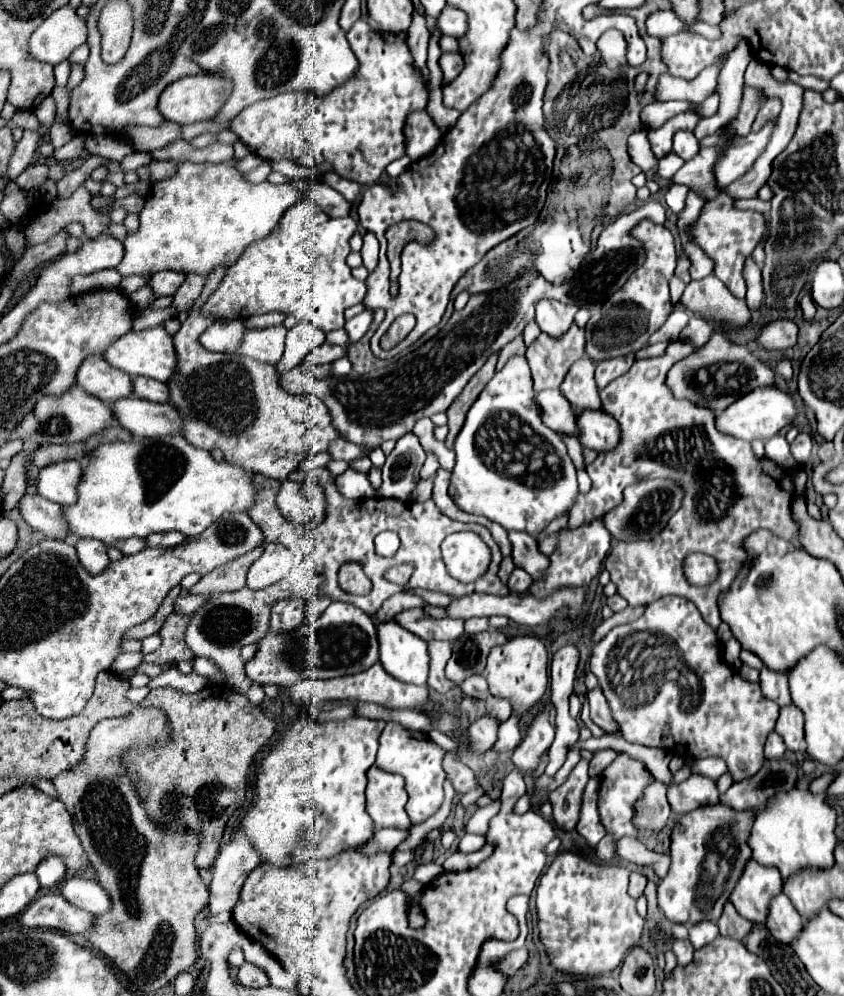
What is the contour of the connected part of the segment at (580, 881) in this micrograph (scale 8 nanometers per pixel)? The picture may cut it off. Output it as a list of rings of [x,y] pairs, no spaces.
[[[559,852],[547,872],[541,876],[537,888],[537,916],[539,916],[539,936],[545,950],[551,956],[555,968],[569,974],[602,975],[617,968],[631,946],[641,938],[645,920],[635,910],[635,900],[627,894],[629,870],[619,864],[593,864],[579,858],[573,852]]]

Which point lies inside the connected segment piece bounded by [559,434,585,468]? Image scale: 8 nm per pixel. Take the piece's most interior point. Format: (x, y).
(573, 447)

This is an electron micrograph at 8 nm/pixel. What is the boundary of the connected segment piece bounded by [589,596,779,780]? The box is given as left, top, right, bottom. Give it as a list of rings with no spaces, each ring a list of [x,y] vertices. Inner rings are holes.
[[[663,596],[649,604],[639,620],[615,626],[593,646],[589,668],[597,676],[619,732],[627,742],[663,748],[671,754],[691,754],[693,758],[721,756],[735,780],[753,776],[763,766],[763,744],[775,728],[779,706],[763,698],[759,684],[743,680],[725,666],[715,630],[703,622],[693,602],[681,596]]]

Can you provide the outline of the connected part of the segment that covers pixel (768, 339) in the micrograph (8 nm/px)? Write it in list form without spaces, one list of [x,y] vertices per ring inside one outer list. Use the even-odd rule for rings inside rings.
[[[777,320],[763,326],[759,344],[765,350],[785,350],[797,342],[797,326],[791,320]]]

